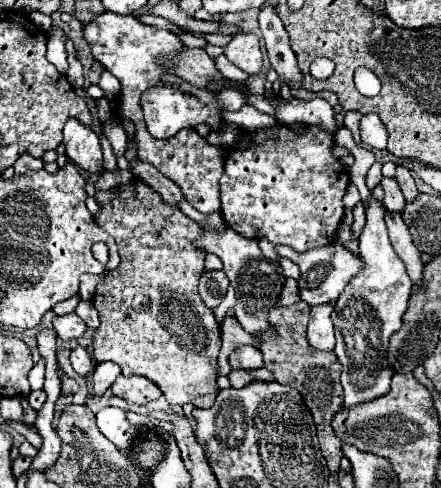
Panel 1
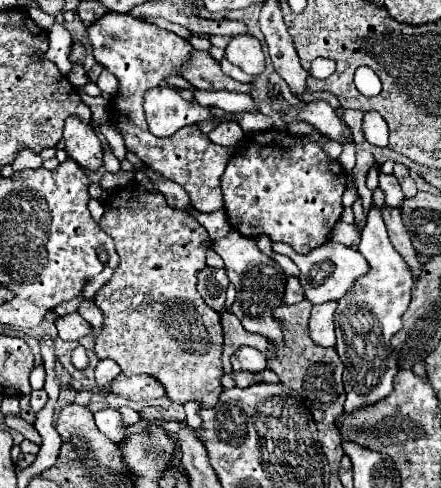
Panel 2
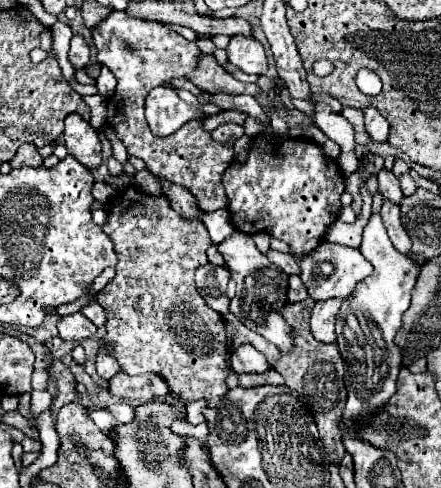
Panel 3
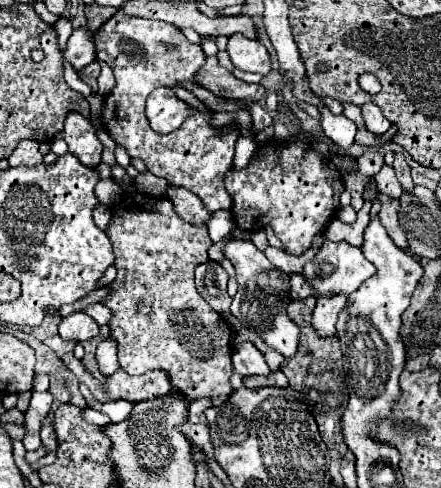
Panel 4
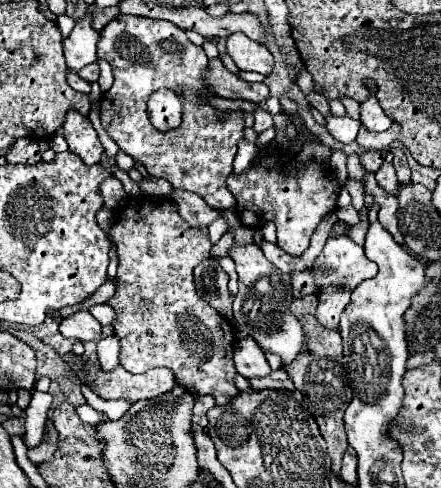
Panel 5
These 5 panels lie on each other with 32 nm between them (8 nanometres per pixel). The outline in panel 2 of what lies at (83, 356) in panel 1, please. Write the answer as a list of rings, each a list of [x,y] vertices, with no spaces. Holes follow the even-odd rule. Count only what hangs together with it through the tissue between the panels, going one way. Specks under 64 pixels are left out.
[[[78,346],[76,350],[72,350],[72,364],[74,364],[76,370],[86,370],[86,368],[88,368],[90,360],[88,360],[86,350],[84,350],[82,346]]]

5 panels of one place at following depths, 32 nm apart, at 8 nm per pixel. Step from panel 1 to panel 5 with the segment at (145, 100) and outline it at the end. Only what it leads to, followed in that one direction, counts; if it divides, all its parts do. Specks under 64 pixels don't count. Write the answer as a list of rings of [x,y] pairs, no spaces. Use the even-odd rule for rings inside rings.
[[[168,88],[152,92],[148,100],[148,118],[160,132],[174,130],[182,122],[182,100]]]

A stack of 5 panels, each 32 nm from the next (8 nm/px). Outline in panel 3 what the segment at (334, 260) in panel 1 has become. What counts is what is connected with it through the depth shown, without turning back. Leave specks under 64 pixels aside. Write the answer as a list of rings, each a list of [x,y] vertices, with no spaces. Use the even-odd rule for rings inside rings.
[[[270,238],[272,240],[272,248],[284,254],[292,254],[300,266],[300,278],[304,280],[304,286],[308,288],[308,298],[312,298],[314,302],[320,300],[330,300],[330,298],[346,298],[356,284],[364,278],[372,274],[372,264],[360,254],[358,248],[350,248],[344,244],[332,244],[332,242],[322,242],[320,248],[312,250],[308,256],[296,256],[284,242]]]

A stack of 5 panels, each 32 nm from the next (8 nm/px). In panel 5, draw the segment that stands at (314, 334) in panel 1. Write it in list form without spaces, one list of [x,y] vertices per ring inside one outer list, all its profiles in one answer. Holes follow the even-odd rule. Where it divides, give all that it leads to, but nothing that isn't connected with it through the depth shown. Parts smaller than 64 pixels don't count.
[[[326,288],[324,292],[320,292],[318,296],[318,308],[316,308],[316,320],[324,326],[324,328],[336,328],[340,314],[344,310],[344,306],[350,300],[350,292],[346,292],[344,288]]]

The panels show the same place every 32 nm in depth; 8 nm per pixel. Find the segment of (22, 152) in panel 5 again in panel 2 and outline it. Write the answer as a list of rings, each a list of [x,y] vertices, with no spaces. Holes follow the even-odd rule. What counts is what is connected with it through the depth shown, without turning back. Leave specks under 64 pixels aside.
[[[24,148],[24,150],[20,150],[20,154],[18,154],[16,162],[12,164],[12,168],[14,168],[16,172],[20,172],[20,170],[36,170],[36,168],[42,166],[42,162],[44,162],[44,160],[42,160],[38,154],[34,154],[32,150]]]

